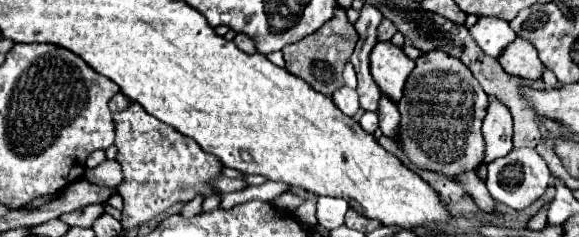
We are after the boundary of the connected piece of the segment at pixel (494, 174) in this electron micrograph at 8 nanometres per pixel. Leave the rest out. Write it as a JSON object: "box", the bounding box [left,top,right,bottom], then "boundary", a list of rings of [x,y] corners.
{"box":[486,148,550,210],"boundary":[[[512,148],[508,156],[496,158],[496,162],[488,164],[488,180],[486,180],[488,192],[496,202],[506,204],[508,208],[514,210],[528,208],[534,200],[538,200],[544,194],[548,184],[550,184],[550,170],[544,158],[540,158],[540,154],[536,154],[536,150],[532,148]]]}

